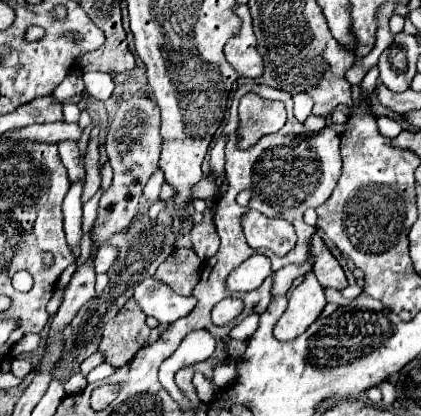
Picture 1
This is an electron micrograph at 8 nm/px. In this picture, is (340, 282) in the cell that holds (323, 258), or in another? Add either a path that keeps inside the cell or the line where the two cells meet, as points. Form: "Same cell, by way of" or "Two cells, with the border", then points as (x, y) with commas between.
Same cell, by way of (337, 283)

